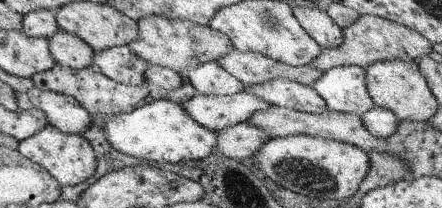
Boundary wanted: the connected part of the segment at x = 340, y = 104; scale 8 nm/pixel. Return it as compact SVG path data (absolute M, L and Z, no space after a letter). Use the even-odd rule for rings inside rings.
M357 65L338 66L325 71L323 76L314 83L313 88L324 99L330 112L363 116L376 106L367 88L365 73L365 68Z

